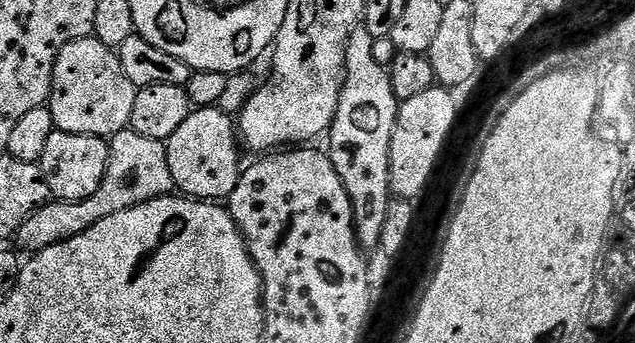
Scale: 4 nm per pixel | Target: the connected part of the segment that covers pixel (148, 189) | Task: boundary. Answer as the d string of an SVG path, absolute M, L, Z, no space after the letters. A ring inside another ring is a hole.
M128 127L110 138L109 144L111 154L101 187L97 187L97 191L93 191L89 199L52 199L42 205L36 213L29 215L29 219L25 219L17 234L20 250L28 249L28 254L37 254L45 247L53 247L65 239L73 239L73 235L81 235L81 231L89 231L89 227L101 223L101 219L109 219L109 215L117 215L117 211L129 211L129 207L149 203L158 197L166 197L175 189L164 142L149 139L149 135L141 135L136 129Z

